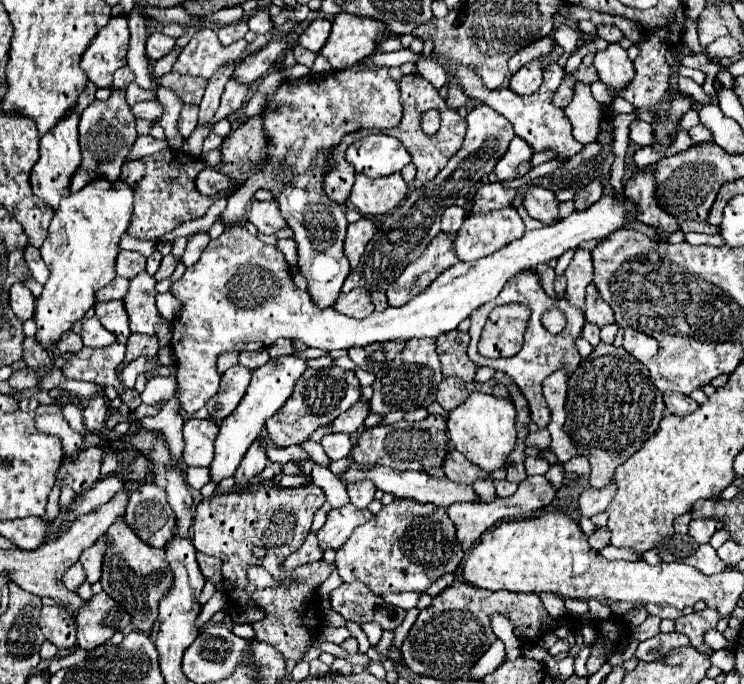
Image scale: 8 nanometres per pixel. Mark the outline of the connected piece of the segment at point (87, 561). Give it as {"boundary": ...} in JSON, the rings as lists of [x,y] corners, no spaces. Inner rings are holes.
{"boundary":[[[103,536],[91,548],[87,548],[81,554],[79,562],[85,568],[87,582],[97,582],[101,578],[101,560],[103,560],[103,554],[105,554],[105,538]]]}

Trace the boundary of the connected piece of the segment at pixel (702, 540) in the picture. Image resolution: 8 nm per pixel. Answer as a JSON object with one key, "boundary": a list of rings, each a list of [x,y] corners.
{"boundary":[[[701,518],[701,520],[691,520],[689,524],[689,536],[693,536],[699,544],[707,544],[711,536],[721,528],[721,524],[713,518]]]}

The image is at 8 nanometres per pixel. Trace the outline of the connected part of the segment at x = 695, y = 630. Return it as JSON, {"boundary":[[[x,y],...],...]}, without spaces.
{"boundary":[[[707,608],[703,612],[693,612],[689,616],[683,616],[683,618],[677,618],[675,620],[675,630],[689,636],[691,640],[691,646],[695,646],[697,650],[701,652],[713,652],[709,646],[705,646],[703,642],[703,634],[711,628],[715,628],[719,616],[717,616],[717,610],[713,608]]]}

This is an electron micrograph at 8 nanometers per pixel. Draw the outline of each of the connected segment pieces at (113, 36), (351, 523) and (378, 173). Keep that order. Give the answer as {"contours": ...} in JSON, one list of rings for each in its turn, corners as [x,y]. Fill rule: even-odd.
{"contours":[[[[113,16],[81,56],[81,68],[97,88],[111,86],[113,72],[127,64],[129,26],[125,16]]],[[[345,504],[343,508],[333,508],[327,514],[327,522],[317,532],[321,550],[327,550],[327,548],[337,550],[347,540],[347,536],[353,532],[353,528],[365,524],[365,520],[369,520],[369,516],[373,516],[373,514],[361,512],[359,508],[353,508],[353,504]]],[[[369,134],[357,140],[347,148],[345,158],[355,172],[361,172],[369,178],[389,176],[411,162],[405,146],[387,134]]]]}

